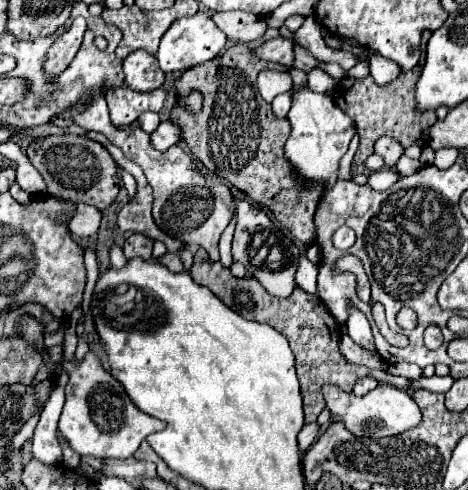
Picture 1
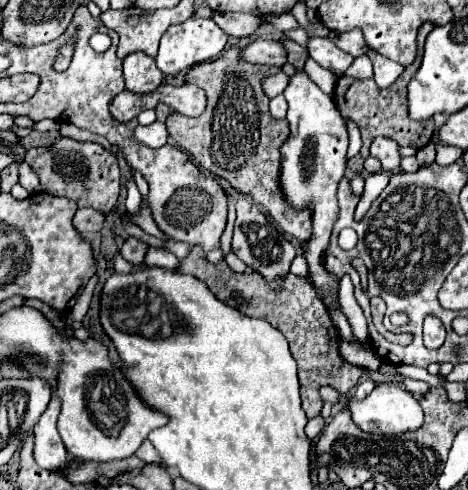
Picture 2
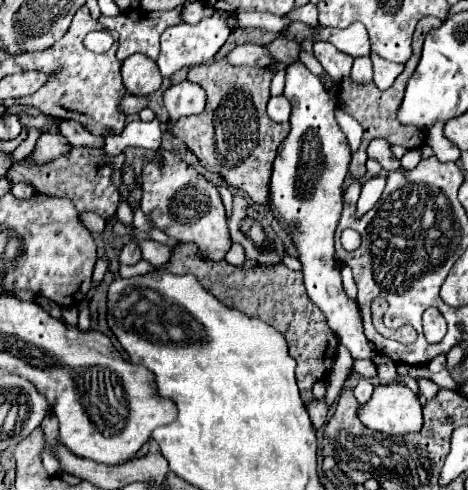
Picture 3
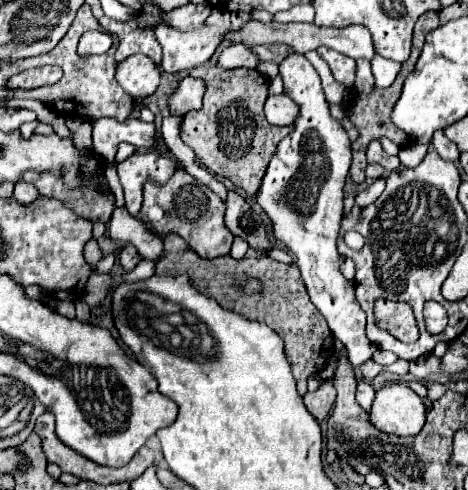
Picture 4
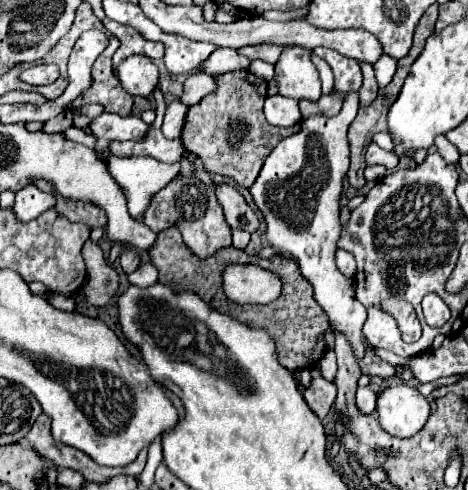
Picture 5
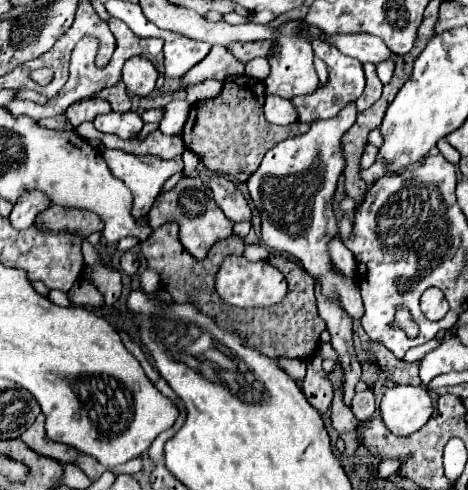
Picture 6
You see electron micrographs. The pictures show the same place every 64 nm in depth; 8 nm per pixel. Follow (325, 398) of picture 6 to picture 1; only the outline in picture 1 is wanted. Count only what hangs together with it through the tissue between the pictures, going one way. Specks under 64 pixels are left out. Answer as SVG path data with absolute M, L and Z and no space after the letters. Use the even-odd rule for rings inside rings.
M318 422L306 424L306 426L302 428L302 432L300 432L300 436L298 436L298 440L300 440L300 450L302 450L302 452L306 452L306 450L310 448L310 444L316 440L316 436L318 436L318 430L320 430Z

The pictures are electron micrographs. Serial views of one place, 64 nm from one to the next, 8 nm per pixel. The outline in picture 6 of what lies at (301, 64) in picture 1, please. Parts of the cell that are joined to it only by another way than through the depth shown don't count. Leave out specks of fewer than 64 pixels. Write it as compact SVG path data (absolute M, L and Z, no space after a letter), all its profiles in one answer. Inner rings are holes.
M232 42L226 46L230 50L230 54L234 54L240 62L248 62L256 56L266 56L270 44L266 42Z

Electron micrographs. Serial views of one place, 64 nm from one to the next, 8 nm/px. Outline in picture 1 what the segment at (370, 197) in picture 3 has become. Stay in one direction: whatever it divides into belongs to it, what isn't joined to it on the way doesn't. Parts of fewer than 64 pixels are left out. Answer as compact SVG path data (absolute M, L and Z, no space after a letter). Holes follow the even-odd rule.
M384 168L384 170L372 172L372 174L368 176L368 186L370 186L372 190L378 190L378 192L380 192L380 190L388 190L398 178L400 178L400 176L398 176L396 172Z

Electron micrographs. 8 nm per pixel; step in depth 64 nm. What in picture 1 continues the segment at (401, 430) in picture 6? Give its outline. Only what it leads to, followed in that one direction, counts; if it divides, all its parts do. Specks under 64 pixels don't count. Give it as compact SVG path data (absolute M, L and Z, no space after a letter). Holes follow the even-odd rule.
M326 384L322 388L326 406L332 410L332 414L340 420L344 420L346 428L356 434L356 436L370 436L370 438L384 438L384 436L394 436L400 432L406 432L410 428L416 428L422 422L422 414L418 404L412 400L412 396L408 396L404 390L394 388L390 384L378 384L372 392L368 392L366 396L356 396L356 394L348 394L344 390L340 390L338 386L330 386Z

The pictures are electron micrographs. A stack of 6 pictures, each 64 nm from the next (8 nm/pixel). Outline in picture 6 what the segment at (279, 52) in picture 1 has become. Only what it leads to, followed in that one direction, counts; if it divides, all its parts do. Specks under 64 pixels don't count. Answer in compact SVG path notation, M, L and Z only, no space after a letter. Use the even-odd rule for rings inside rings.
M212 46L212 50L208 52L208 56L204 60L200 60L200 64L196 64L196 68L188 70L182 78L180 78L180 88L178 90L186 90L192 84L198 84L200 80L220 80L224 82L230 76L240 76L244 74L244 64L240 60L236 60L224 46Z

